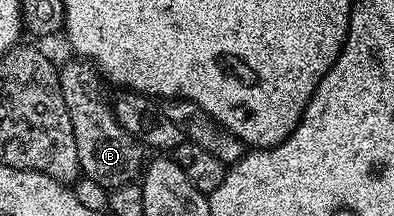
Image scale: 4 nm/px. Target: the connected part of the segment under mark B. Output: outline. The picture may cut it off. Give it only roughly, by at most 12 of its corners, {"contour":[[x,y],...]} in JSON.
{"contour":[[89,60],[61,65],[81,175],[135,183],[144,148],[120,126]]}

